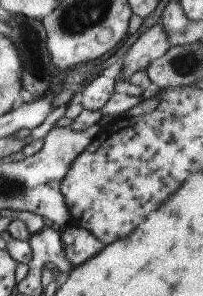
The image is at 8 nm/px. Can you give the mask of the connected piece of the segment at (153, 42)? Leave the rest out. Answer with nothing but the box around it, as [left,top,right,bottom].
[121,22,170,81]

